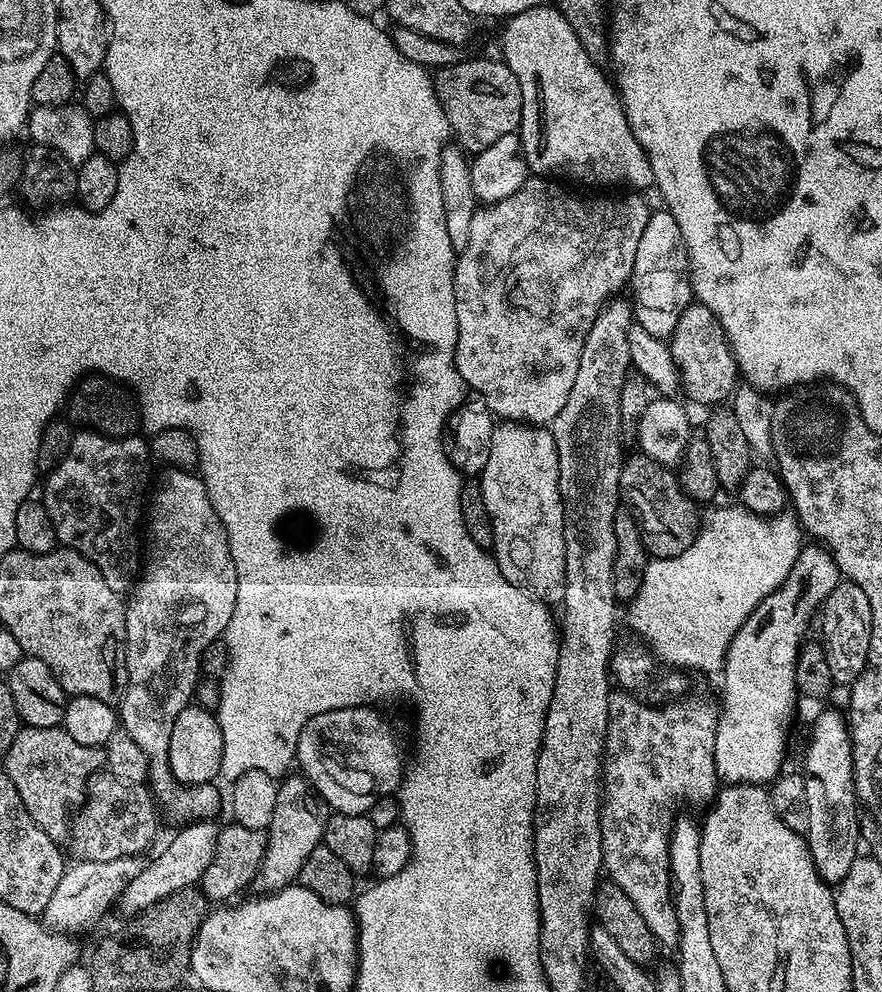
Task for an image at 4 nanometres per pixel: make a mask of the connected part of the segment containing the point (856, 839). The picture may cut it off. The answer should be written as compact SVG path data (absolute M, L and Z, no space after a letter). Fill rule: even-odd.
M843 711L817 714L808 749L804 752L804 768L811 780L806 786L806 806L810 810L810 826L806 833L808 849L824 883L839 886L862 848L861 813L852 770L852 736Z

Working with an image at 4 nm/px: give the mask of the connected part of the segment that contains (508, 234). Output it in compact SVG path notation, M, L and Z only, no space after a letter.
M530 178L510 198L502 198L497 204L477 207L474 222L470 222L470 242L466 250L459 253L454 274L454 310L458 314L458 346L456 347L456 369L462 374L465 385L475 395L485 400L493 417L504 422L519 422L537 426L551 425L552 419L566 406L570 390L574 386L574 377L578 375L578 366L582 358L582 346L588 337L590 326L598 318L605 304L617 294L625 291L632 279L634 254L638 254L638 242L650 215L650 207L640 194L624 194L621 200L579 200L572 192L559 188L559 183L548 178Z

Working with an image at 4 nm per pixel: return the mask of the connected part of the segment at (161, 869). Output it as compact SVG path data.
M215 819L197 820L183 825L184 828L153 860L149 859L142 874L125 885L122 895L118 900L119 906L124 907L125 917L131 918L144 912L154 902L166 898L183 888L199 885L200 878L206 866L214 858L214 846L220 833L220 828Z

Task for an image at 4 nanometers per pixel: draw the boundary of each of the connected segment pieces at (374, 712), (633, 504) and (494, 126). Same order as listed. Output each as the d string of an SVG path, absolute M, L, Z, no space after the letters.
M379 707L343 708L318 714L304 723L298 738L295 763L313 790L333 813L342 815L365 815L382 798L392 796L399 789L406 775L406 763L400 753L400 740L392 729L392 724L379 712Z
M635 454L620 465L620 494L623 503L642 521L642 542L649 557L661 560L681 556L696 540L702 523L702 512L699 512L697 501L691 500L680 485L679 475L669 465L654 462L654 458Z
M503 59L496 60L464 60L454 64L445 64L435 73L436 96L440 99L451 135L455 143L463 148L465 153L475 154L486 150L486 146L498 142L506 134L516 132L522 118L522 86L515 74L508 69Z

